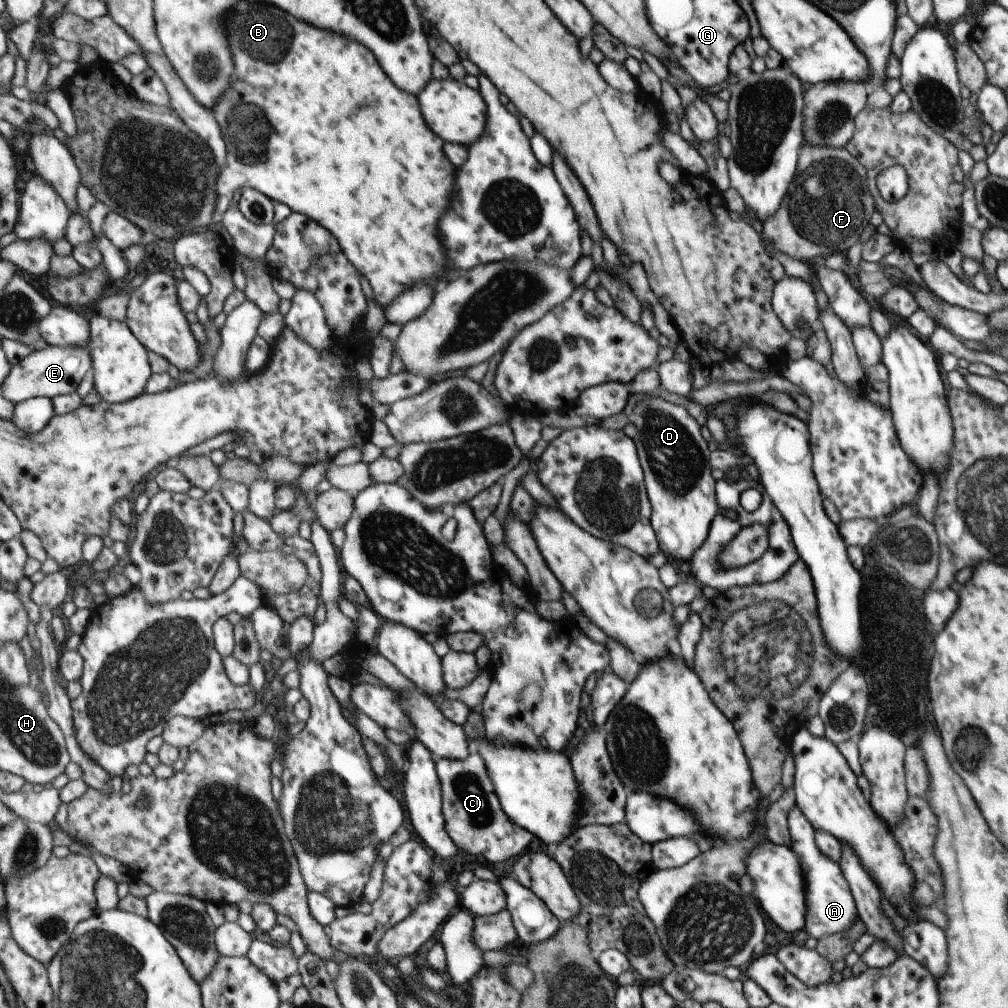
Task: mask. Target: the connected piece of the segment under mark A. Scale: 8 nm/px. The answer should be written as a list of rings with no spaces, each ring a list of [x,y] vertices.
[[[794,806],[788,813],[787,824],[793,838],[793,844],[790,847],[801,857],[807,877],[809,914],[807,915],[806,932],[816,940],[822,940],[827,936],[841,935],[842,932],[849,931],[857,923],[860,914],[857,900],[853,896],[853,890],[841,866],[837,861],[830,860],[830,857],[818,848],[816,830],[798,806]]]

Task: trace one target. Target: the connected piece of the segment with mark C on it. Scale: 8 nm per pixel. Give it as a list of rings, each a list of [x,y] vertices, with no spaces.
[[[471,751],[464,760],[439,758],[437,762],[437,775],[442,781],[442,792],[445,796],[445,818],[449,836],[453,838],[454,844],[459,844],[462,852],[468,854],[480,854],[484,856],[490,864],[514,858],[518,854],[522,854],[528,844],[532,842],[532,834],[528,829],[522,828],[514,822],[505,812],[500,798],[494,789],[494,782],[489,776],[489,770],[486,769],[485,758]]]

